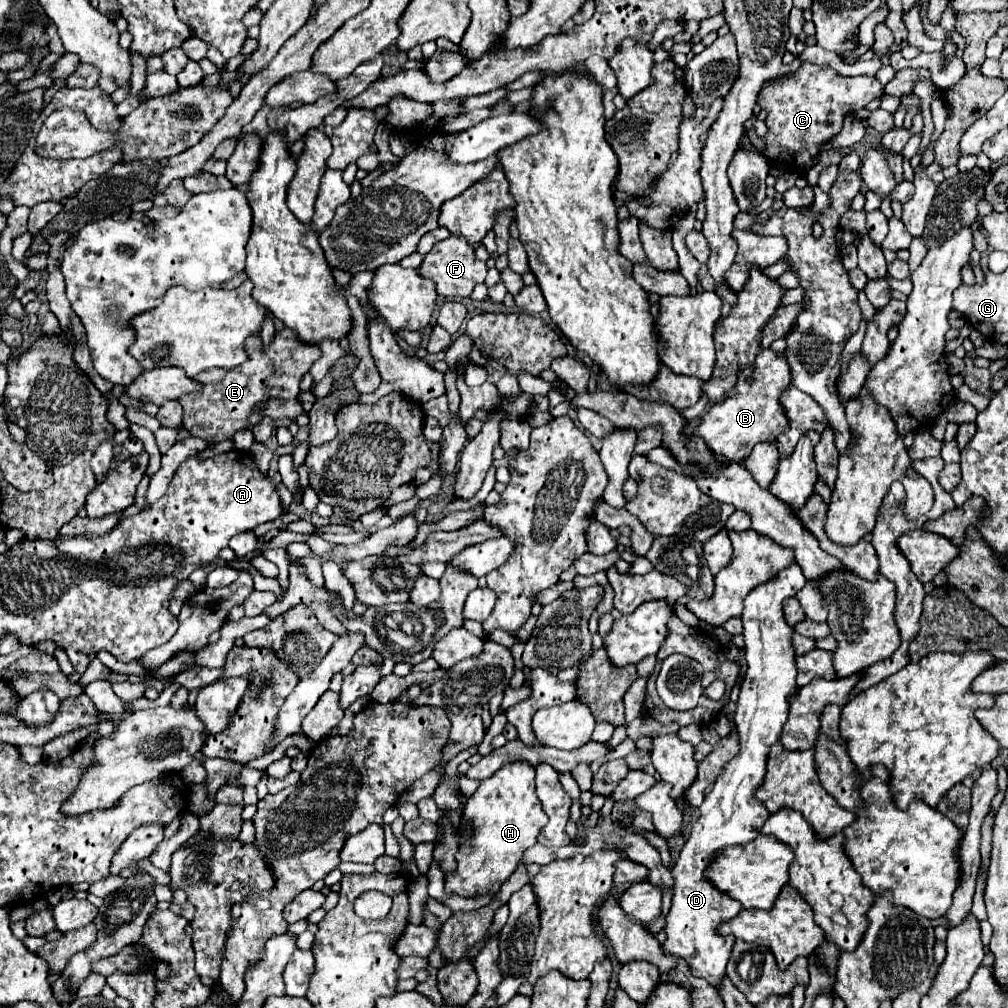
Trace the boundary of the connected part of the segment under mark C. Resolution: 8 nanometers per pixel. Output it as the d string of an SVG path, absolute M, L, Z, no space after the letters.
M804 62L794 76L778 80L758 96L760 106L768 112L768 134L762 138L764 150L760 154L764 154L768 162L784 162L796 170L808 170L820 156L820 148L832 142L832 138L842 130L844 114L864 108L882 94L884 88L876 78L848 78L840 76L832 68Z

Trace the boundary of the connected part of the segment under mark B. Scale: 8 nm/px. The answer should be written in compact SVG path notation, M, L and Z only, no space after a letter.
M762 350L754 362L754 380L748 382L744 376L738 376L734 392L730 392L726 400L710 406L694 436L704 438L714 454L742 462L758 442L774 442L788 430L788 416L784 414L784 406L780 406L780 394L784 394L790 384L790 366L784 352Z

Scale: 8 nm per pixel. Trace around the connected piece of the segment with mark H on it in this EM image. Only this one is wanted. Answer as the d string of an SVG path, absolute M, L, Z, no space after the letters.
M528 762L506 764L494 776L480 782L478 790L468 798L464 818L472 820L474 836L460 844L460 852L456 854L458 868L454 874L446 874L446 892L466 898L488 892L496 894L520 864L524 850L536 844L536 836L548 822L548 816L536 798L534 774L536 770Z

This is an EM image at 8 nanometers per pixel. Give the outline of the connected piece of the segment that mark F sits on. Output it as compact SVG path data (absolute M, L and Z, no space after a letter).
M450 236L442 242L438 242L426 256L424 256L424 262L422 266L418 268L418 272L426 278L432 278L436 282L436 290L440 296L452 296L452 298L458 298L458 296L470 296L474 286L478 282L484 282L486 278L486 264L480 262L472 250L472 246L468 246L468 242L464 242L464 238L456 238L456 236Z

